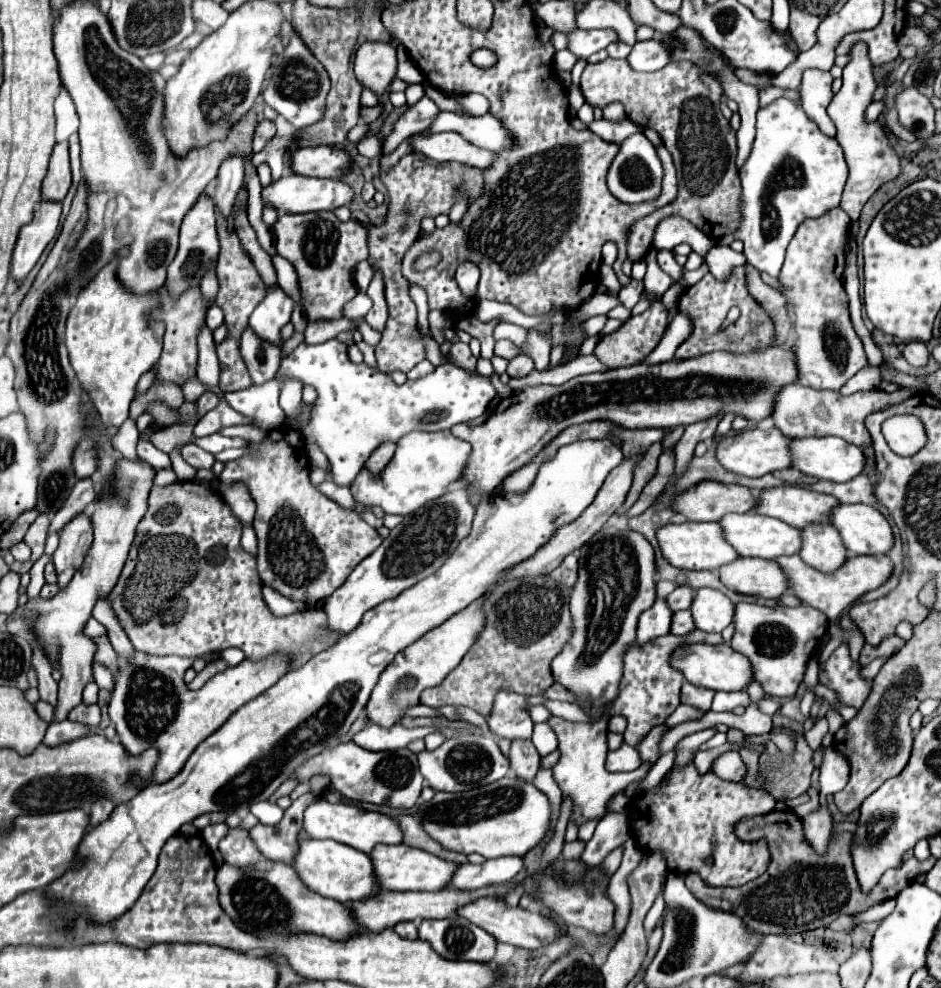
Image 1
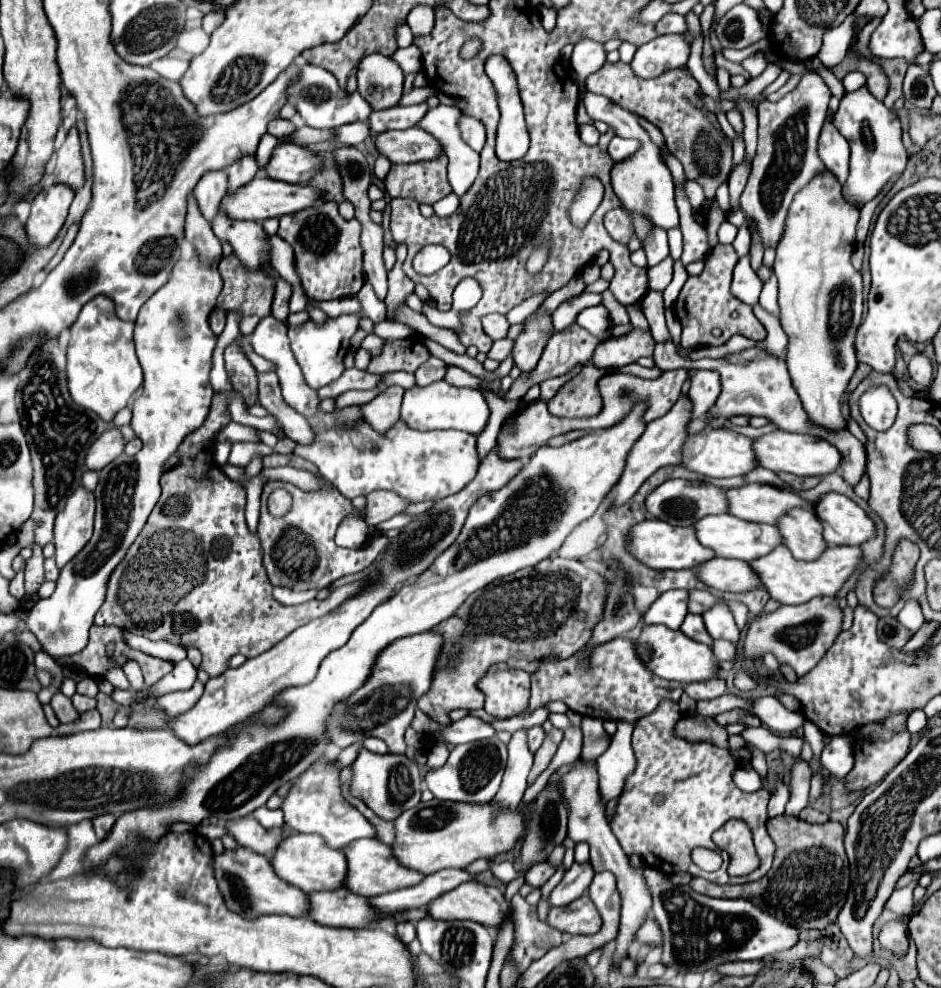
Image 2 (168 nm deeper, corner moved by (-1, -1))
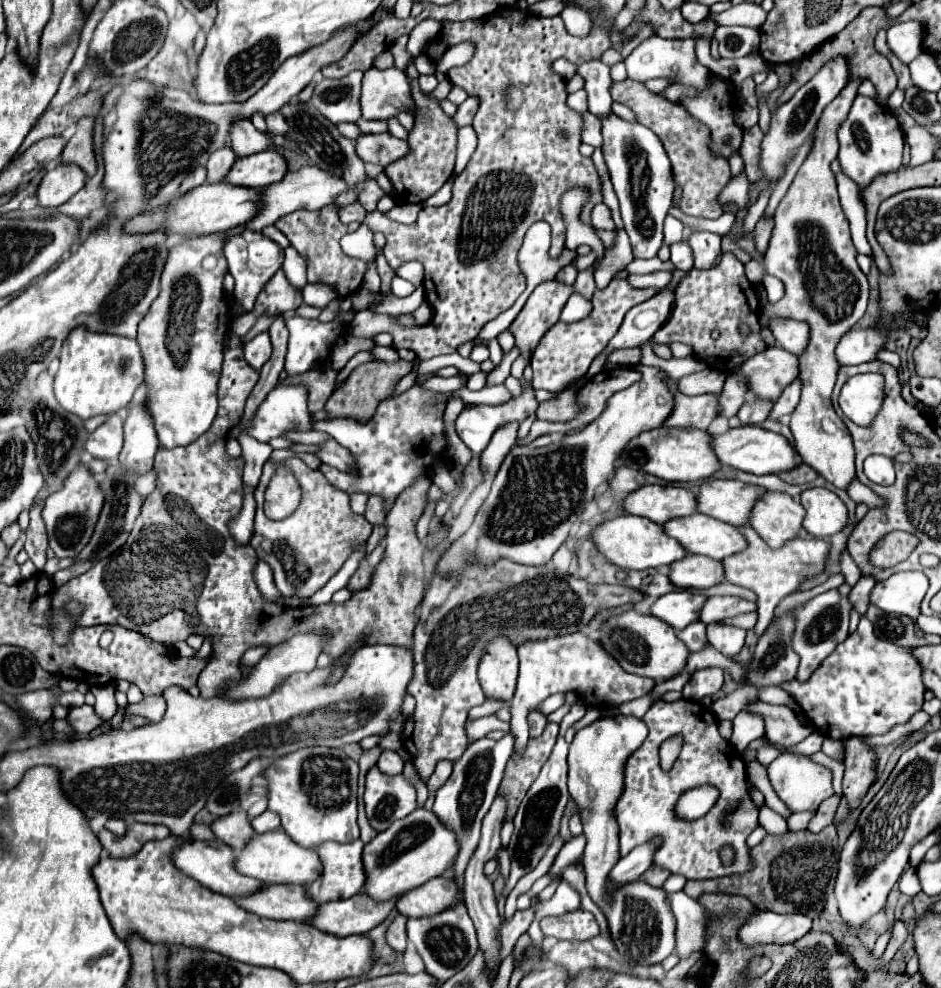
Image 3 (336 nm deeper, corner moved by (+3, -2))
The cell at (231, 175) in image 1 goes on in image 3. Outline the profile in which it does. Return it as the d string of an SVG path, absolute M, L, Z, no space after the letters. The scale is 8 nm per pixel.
M243 232L243 234L227 240L225 256L227 256L227 262L229 262L229 272L235 278L233 296L249 312L249 310L253 310L253 304L255 304L259 292L263 290L263 286L281 268L283 258L285 258L283 248L279 244L275 244L273 240L269 240L267 236L263 236L261 232Z

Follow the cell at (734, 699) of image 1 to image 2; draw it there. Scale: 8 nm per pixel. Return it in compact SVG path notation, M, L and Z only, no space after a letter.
M777 697L751 699L751 711L755 711L761 723L773 731L789 733L803 725L803 715L789 711Z

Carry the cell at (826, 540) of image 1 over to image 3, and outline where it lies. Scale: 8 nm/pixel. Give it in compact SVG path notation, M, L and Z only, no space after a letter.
M771 490L763 492L761 498L757 498L749 514L749 524L771 548L779 548L779 544L797 538L801 522L803 506L789 494Z

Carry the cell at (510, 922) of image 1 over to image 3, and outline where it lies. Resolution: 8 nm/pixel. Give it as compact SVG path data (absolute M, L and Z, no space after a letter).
M435 876L421 884L419 888L403 894L395 908L399 914L407 918L423 918L433 916L437 912L443 912L445 908L451 908L451 904L459 898L459 890L451 878Z

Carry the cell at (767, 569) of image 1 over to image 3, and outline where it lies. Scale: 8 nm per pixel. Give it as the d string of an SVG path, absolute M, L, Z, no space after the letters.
M687 554L669 564L669 580L677 588L701 590L723 582L723 568L719 568L719 560L711 560L709 556Z

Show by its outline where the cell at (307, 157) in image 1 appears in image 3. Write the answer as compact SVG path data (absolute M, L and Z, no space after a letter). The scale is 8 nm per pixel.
M265 150L257 152L255 156L243 156L241 160L235 160L223 182L245 188L263 188L275 180L281 180L283 172L287 172L283 156L275 150Z

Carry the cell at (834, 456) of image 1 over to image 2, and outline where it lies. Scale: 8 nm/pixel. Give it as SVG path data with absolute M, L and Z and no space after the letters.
M773 431L759 439L755 439L755 455L761 467L771 469L775 473L793 473L799 477L825 477L841 465L843 457L839 449L825 439L813 437L813 435L797 435L797 433L785 433L785 431Z

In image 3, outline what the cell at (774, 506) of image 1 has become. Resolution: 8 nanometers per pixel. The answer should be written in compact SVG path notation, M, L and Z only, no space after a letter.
M709 480L703 482L695 494L697 512L731 526L743 526L747 524L747 512L751 512L755 496L761 494L763 488L755 488L739 480Z

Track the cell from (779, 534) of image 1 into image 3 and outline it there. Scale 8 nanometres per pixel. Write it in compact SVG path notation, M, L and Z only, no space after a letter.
M699 512L667 520L663 524L663 532L675 538L687 554L703 554L713 560L723 560L723 556L741 552L747 546L735 526Z

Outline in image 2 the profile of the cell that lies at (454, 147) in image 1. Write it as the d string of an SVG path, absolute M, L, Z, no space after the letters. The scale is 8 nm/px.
M419 127L403 131L385 131L377 135L377 151L391 159L391 163L431 161L443 155L443 145Z

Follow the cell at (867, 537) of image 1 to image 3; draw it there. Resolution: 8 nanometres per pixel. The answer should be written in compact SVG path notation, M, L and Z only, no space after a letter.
M807 488L801 492L801 506L805 508L803 528L815 538L827 538L847 526L847 508L827 488Z

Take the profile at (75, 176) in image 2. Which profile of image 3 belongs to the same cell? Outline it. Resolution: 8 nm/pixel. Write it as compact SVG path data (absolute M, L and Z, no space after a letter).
M81 118L77 122L77 130L73 138L67 142L61 154L63 162L79 164L87 172L87 176L93 176L97 172L97 160L93 152L93 126L95 126L95 118Z

